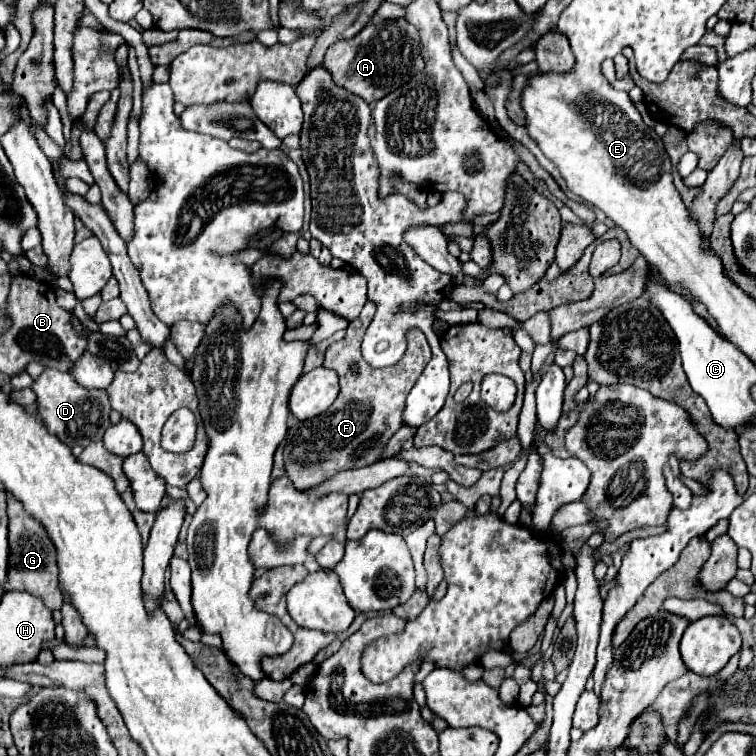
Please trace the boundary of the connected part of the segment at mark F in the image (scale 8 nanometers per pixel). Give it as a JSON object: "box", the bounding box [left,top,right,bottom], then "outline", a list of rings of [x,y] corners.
{"box":[284,301,430,491],"outline":[[[366,301],[362,313],[358,319],[350,321],[346,329],[346,337],[338,343],[332,343],[326,349],[324,367],[334,369],[340,377],[340,395],[330,405],[330,409],[314,419],[292,423],[286,437],[286,449],[284,449],[284,461],[286,461],[286,473],[296,489],[306,491],[314,485],[320,485],[328,477],[334,477],[336,473],[344,469],[356,469],[366,467],[382,459],[386,443],[390,437],[400,429],[402,413],[404,413],[404,401],[420,377],[422,369],[430,361],[430,345],[420,333],[420,329],[408,331],[408,349],[404,357],[386,369],[372,369],[360,353],[360,343],[364,337],[364,331],[368,329],[372,317],[376,313],[376,303]]]}

